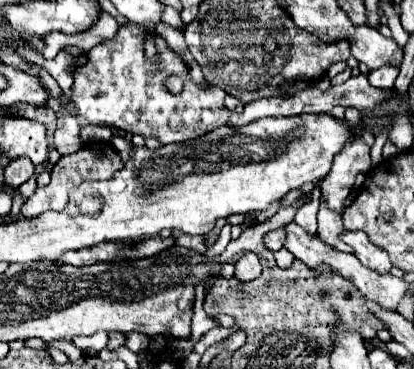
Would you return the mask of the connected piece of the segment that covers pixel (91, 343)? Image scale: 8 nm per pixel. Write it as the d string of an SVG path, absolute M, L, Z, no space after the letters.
M98 331L93 336L75 336L73 338L77 348L93 348L93 350L103 350L105 342L107 342L107 334L105 331Z

